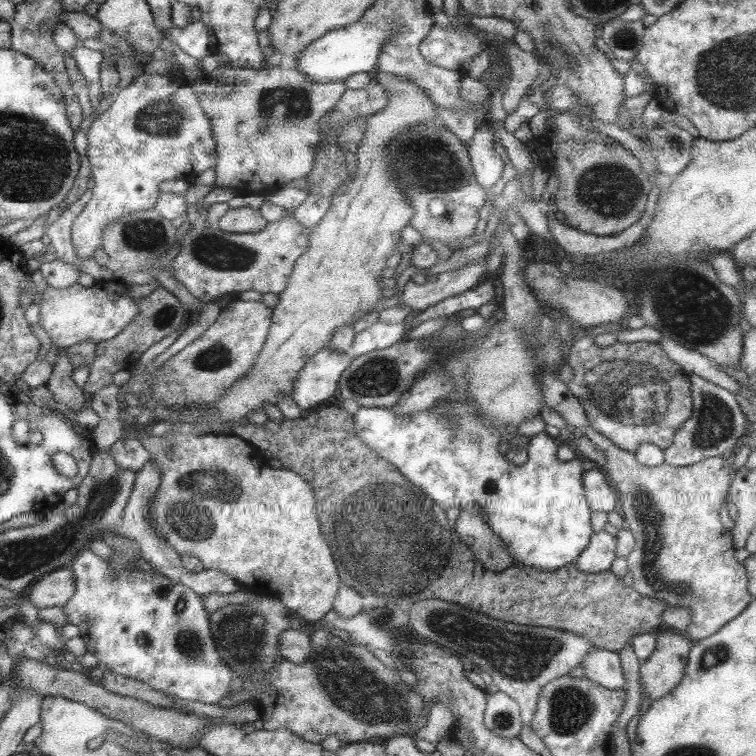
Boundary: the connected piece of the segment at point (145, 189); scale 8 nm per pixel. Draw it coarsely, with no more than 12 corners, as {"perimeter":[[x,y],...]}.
{"perimeter":[[139,71],[89,125],[71,245],[215,164],[188,84]]}

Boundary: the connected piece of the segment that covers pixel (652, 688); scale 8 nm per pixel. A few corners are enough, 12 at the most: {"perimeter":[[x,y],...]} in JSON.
{"perimeter":[[658,631],[639,667],[645,697],[655,701],[679,684],[692,644]]}

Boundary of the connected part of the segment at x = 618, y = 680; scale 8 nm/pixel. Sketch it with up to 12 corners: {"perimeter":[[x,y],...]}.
{"perimeter":[[594,648],[580,664],[585,679],[623,686],[616,652]]}

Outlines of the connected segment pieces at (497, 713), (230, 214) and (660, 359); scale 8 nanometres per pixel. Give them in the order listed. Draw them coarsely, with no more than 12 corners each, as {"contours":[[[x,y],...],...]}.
{"contours":[[[487,694],[482,721],[493,735],[517,738],[518,704]],[[235,206],[217,219],[226,233],[254,233],[265,227],[258,209]],[[570,342],[567,388],[627,453],[691,416],[688,373],[657,342]]]}

